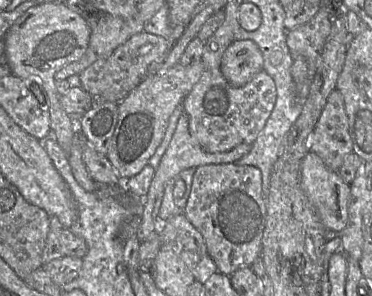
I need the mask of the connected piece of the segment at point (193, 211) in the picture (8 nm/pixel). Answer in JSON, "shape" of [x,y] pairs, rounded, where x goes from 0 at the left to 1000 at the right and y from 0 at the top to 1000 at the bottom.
{"shape":[[[597,551],[527,568],[492,720],[546,797],[583,919],[618,932],[702,868],[718,716],[702,615],[702,578],[688,561]]]}

